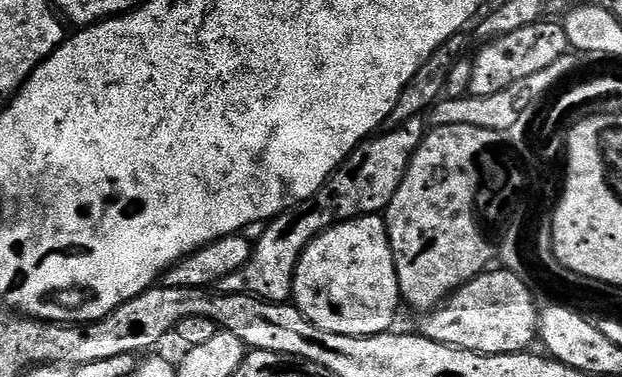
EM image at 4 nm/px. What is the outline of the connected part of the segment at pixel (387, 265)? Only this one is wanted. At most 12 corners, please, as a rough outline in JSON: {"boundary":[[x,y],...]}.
{"boundary":[[386,221],[314,238],[293,302],[325,332],[388,333],[401,295]]}

